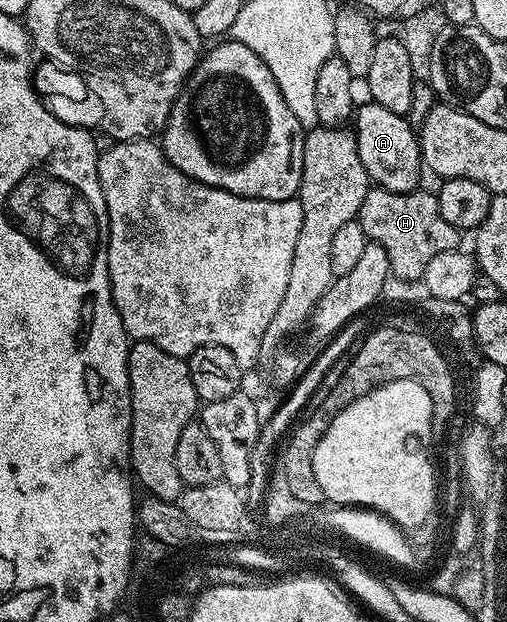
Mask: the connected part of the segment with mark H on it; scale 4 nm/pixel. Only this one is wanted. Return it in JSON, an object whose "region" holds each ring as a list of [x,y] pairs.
{"region":[[[378,186],[372,187],[365,202],[361,202],[357,217],[364,237],[370,243],[385,246],[392,270],[402,273],[402,276],[417,276],[419,272],[425,272],[427,263],[436,254],[454,252],[460,247],[460,229],[449,226],[449,222],[441,218],[435,192],[423,191],[390,192]]]}

